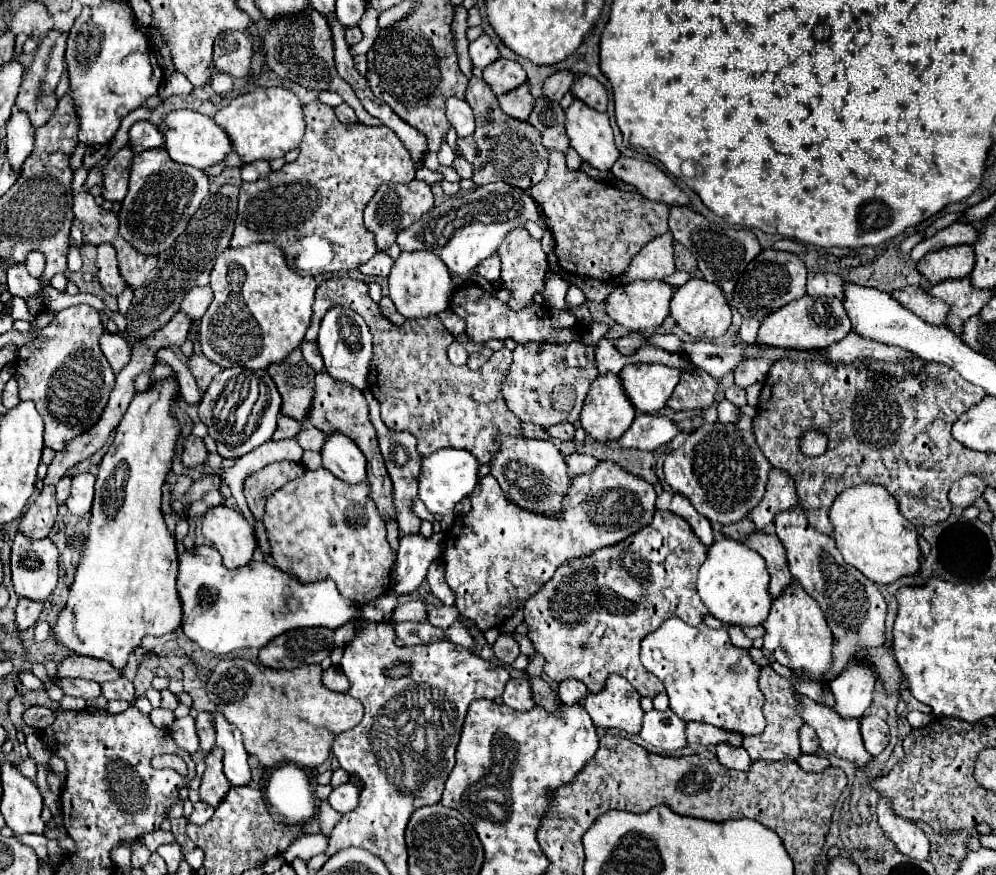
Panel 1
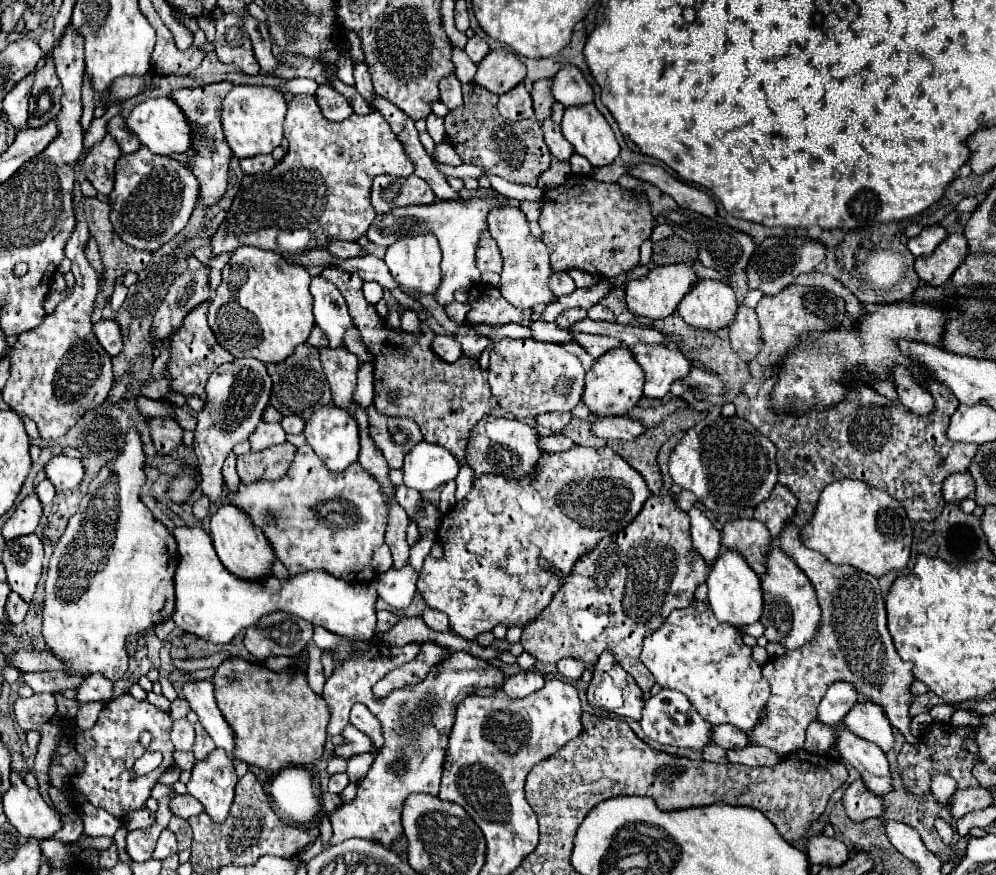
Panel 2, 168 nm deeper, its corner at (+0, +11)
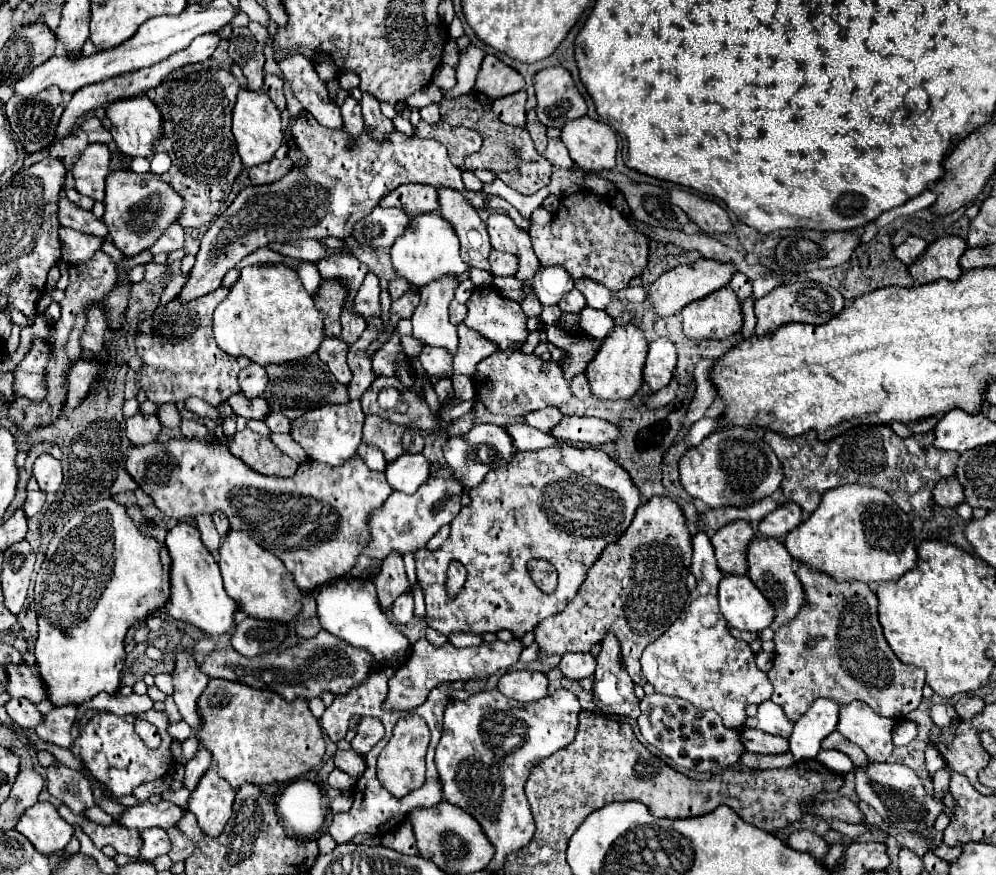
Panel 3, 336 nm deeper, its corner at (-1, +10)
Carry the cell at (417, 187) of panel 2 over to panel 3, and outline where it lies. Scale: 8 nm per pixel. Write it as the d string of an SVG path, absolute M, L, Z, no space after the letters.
M403 184L395 190L391 190L383 200L379 202L383 208L399 206L407 210L411 216L417 216L421 212L433 212L439 210L439 200L437 200L437 190L427 184Z

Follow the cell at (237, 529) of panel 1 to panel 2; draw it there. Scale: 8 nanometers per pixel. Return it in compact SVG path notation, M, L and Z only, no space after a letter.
M224 503L216 509L216 513L210 517L210 537L212 545L222 561L222 565L236 577L246 579L246 581L262 581L272 575L272 563L274 563L274 551L260 531L260 527L254 527L248 515L244 515L240 509Z

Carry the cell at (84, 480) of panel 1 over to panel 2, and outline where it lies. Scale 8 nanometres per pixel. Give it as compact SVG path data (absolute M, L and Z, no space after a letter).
M58 455L44 465L44 473L46 473L46 479L52 481L56 491L66 491L66 489L78 487L78 483L84 477L84 467L80 465L78 459Z

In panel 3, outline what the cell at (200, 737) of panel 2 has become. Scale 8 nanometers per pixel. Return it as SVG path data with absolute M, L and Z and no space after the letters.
M199 746L197 754L185 764L185 782L183 786L187 786L189 790L193 790L201 778L201 774L205 774L205 770L211 766L211 754L205 746Z

